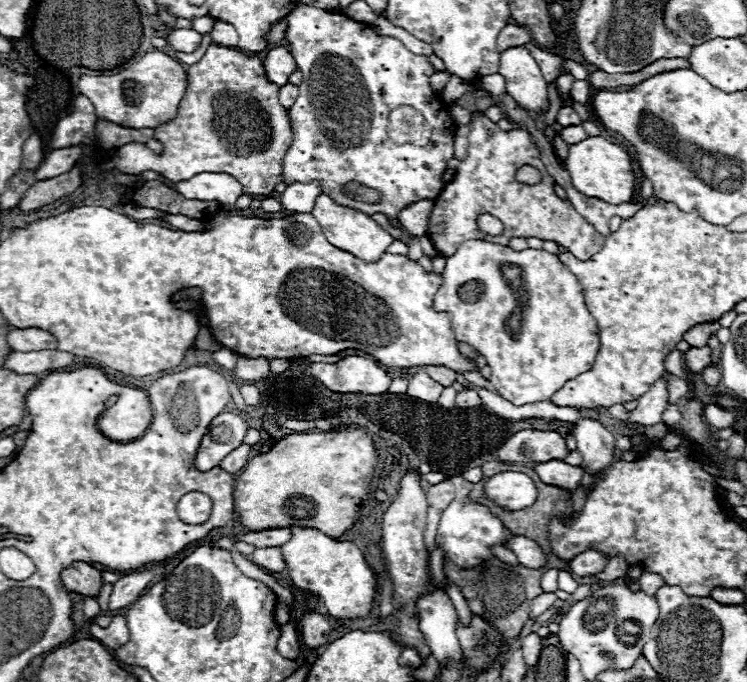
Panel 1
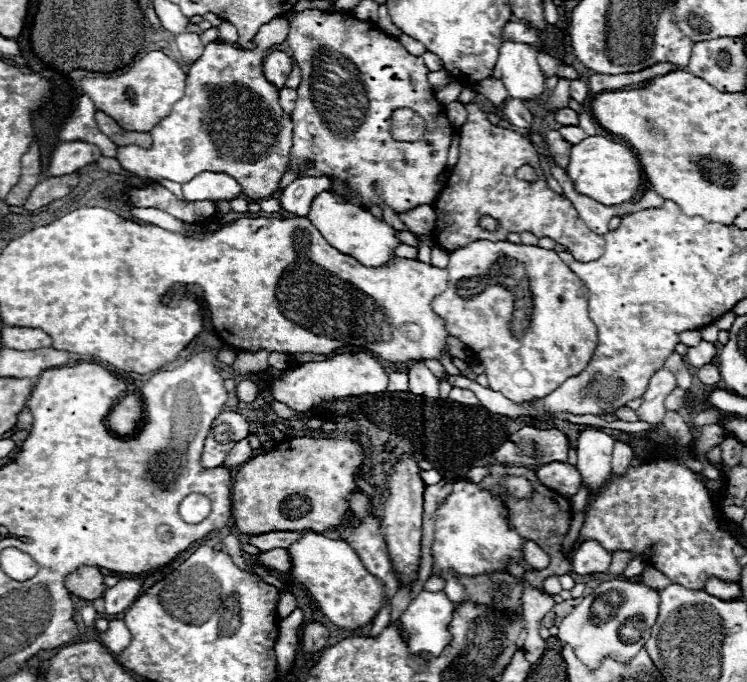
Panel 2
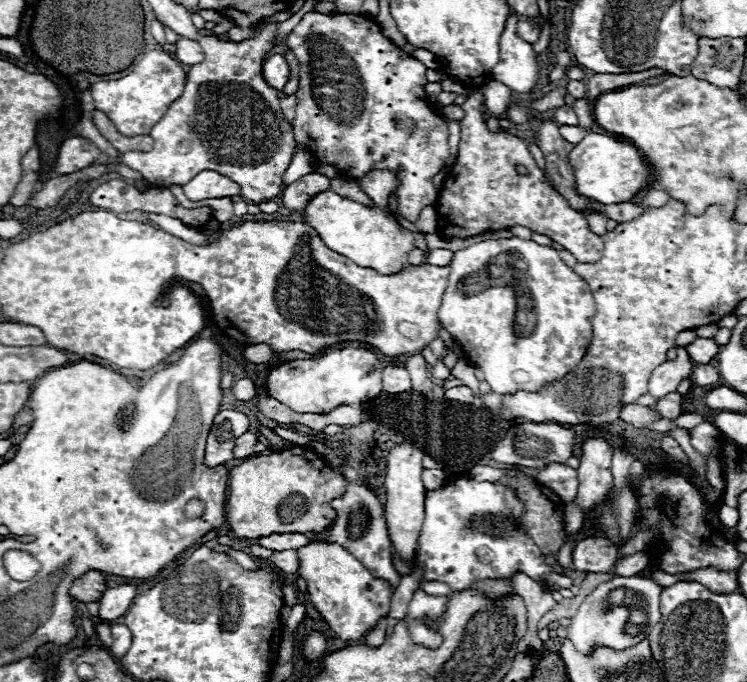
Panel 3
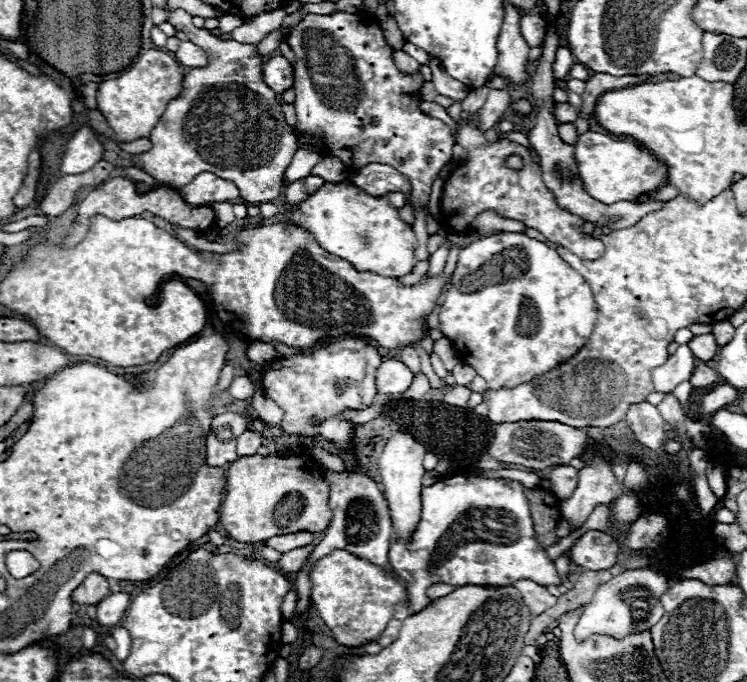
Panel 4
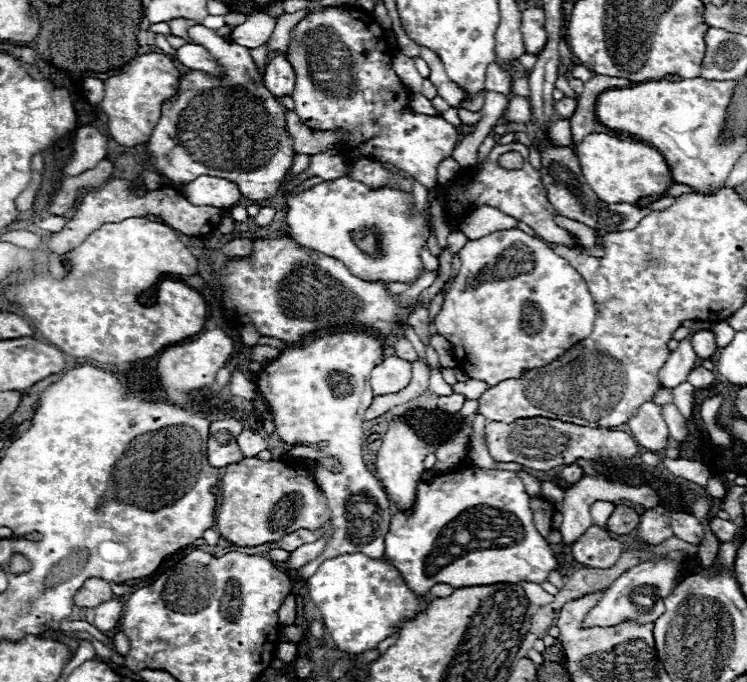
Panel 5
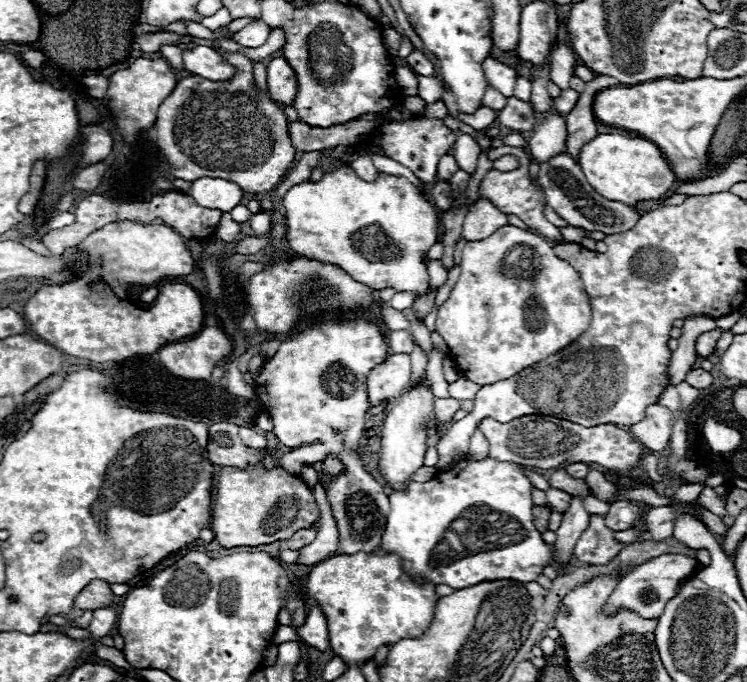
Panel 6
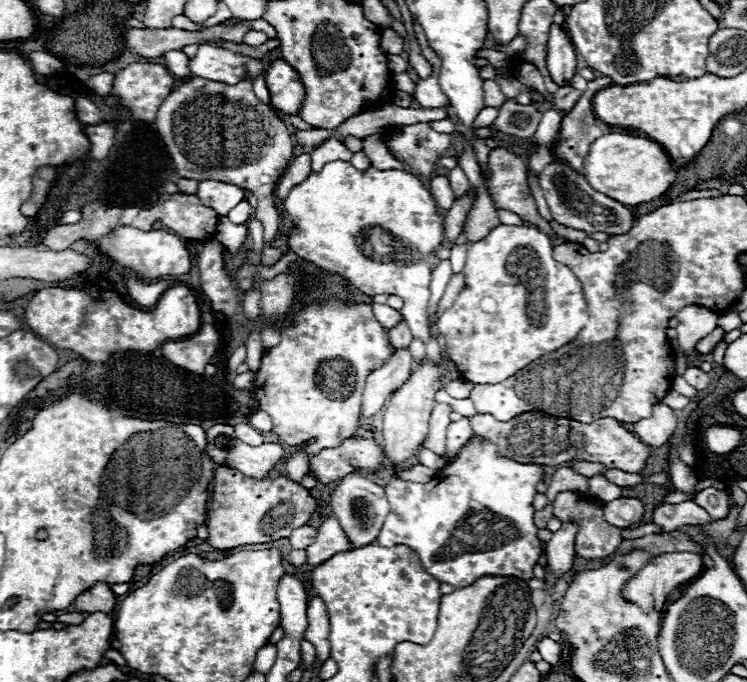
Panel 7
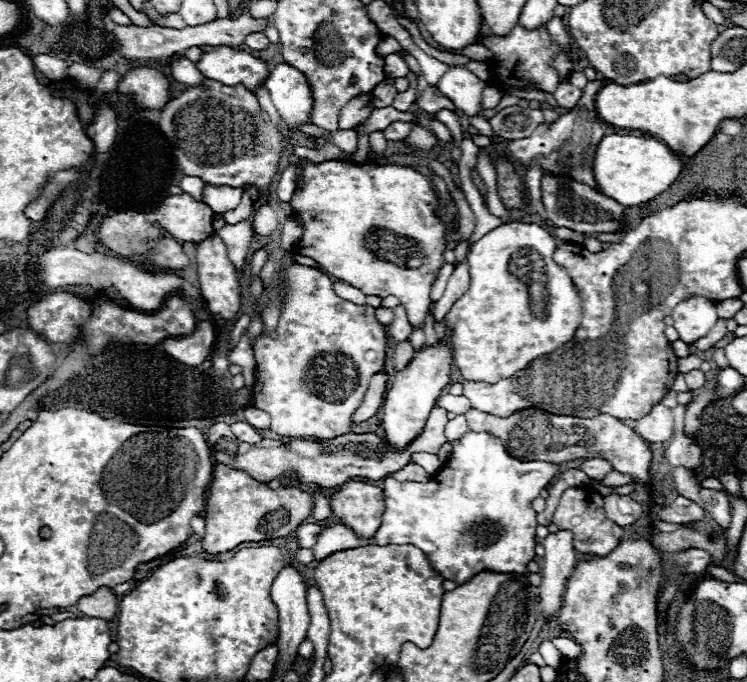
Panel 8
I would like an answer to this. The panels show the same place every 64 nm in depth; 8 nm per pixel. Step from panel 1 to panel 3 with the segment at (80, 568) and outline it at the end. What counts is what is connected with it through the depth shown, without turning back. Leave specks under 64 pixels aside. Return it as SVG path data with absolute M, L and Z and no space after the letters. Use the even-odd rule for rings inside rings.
M88 570L80 580L74 582L74 586L70 588L70 596L78 602L98 602L106 590L106 576L98 570Z

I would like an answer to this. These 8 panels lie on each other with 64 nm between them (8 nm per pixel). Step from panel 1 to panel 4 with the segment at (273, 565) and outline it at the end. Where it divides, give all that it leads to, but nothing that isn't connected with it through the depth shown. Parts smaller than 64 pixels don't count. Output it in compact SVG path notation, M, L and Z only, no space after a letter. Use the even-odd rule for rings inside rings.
M304 546L304 548L296 548L296 550L290 550L286 554L282 554L282 558L276 562L276 566L284 572L298 572L306 560L310 558L310 554L314 552L314 546Z

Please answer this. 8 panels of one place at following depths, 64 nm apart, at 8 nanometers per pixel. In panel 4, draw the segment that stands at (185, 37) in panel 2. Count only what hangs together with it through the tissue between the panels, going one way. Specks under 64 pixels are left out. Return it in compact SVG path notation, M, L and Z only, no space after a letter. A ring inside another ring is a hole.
M180 42L180 48L176 50L174 58L182 66L188 66L188 68L204 68L204 66L208 66L206 52L200 46L192 44L192 42Z

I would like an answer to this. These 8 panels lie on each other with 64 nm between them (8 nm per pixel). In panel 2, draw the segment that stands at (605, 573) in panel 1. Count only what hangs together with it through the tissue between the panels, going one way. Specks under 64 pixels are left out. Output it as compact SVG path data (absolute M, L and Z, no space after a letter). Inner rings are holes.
M618 550L618 552L614 552L614 558L612 558L612 566L610 566L610 570L608 570L608 574L614 574L614 576L618 576L618 574L622 574L624 572L624 568L628 566L628 562L632 560L632 552L626 552L626 550Z

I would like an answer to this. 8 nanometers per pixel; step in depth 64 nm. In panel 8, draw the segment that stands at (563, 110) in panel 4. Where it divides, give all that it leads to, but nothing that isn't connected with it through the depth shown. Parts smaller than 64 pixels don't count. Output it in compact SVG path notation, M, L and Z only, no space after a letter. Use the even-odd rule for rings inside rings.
M566 80L560 82L558 88L556 88L556 92L554 92L554 98L556 98L556 102L558 102L562 108L574 108L576 102L580 100L580 96L582 96L582 90L576 88L576 86L572 86L572 84L566 82Z

